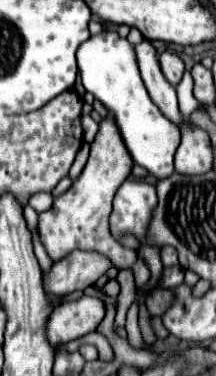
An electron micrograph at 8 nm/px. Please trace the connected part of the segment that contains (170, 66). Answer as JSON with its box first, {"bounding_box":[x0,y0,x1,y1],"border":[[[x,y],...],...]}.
{"bounding_box":[160,51,184,85],"border":[[[164,51],[160,55],[160,67],[162,67],[162,73],[164,77],[168,79],[170,85],[178,85],[180,79],[182,79],[182,73],[184,73],[184,63],[182,59],[176,55],[176,53],[170,53],[170,51]]]}

